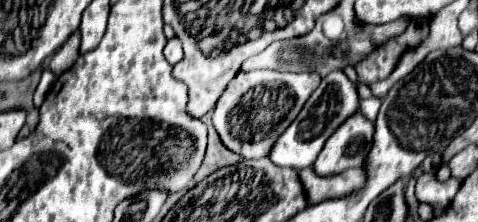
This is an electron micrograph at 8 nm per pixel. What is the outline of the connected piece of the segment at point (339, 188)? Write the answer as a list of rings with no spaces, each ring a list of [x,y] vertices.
[[[307,167],[299,171],[299,177],[303,181],[309,205],[315,205],[327,199],[347,197],[355,191],[365,189],[365,183],[367,183],[365,169],[347,169],[335,177],[319,177],[315,175],[313,167]]]

